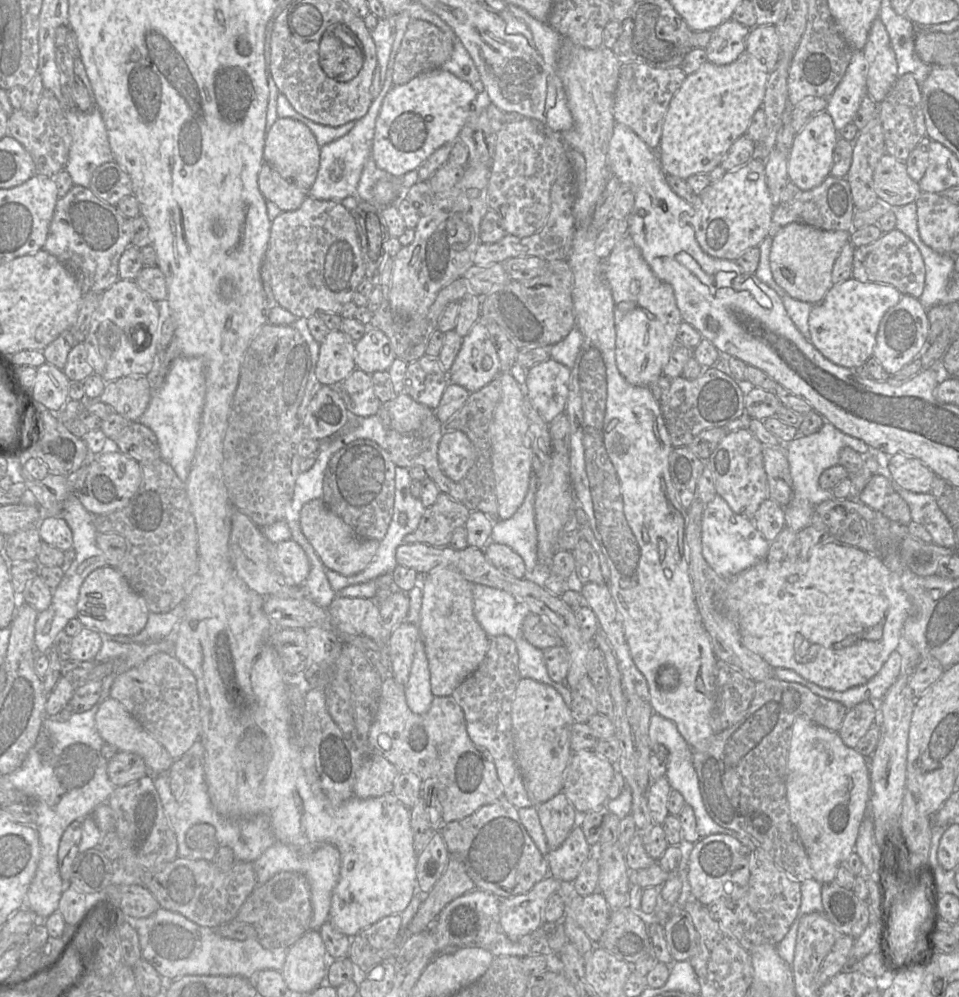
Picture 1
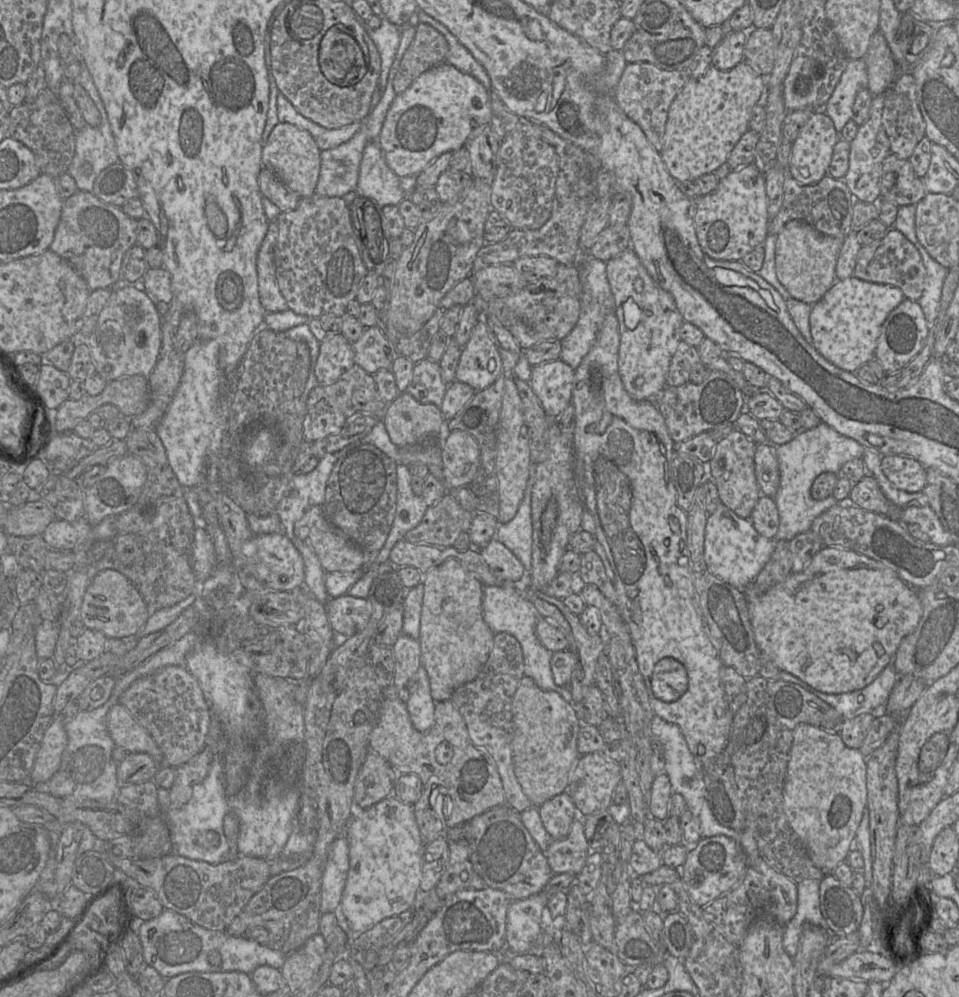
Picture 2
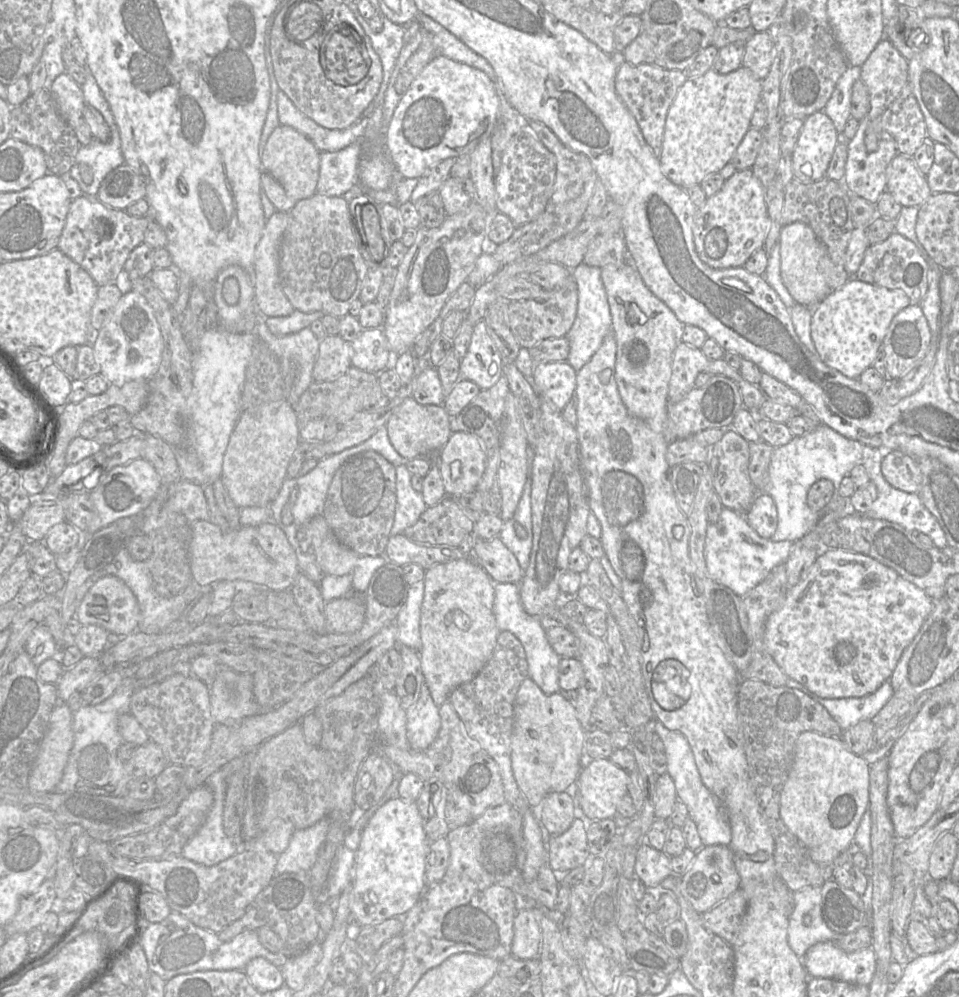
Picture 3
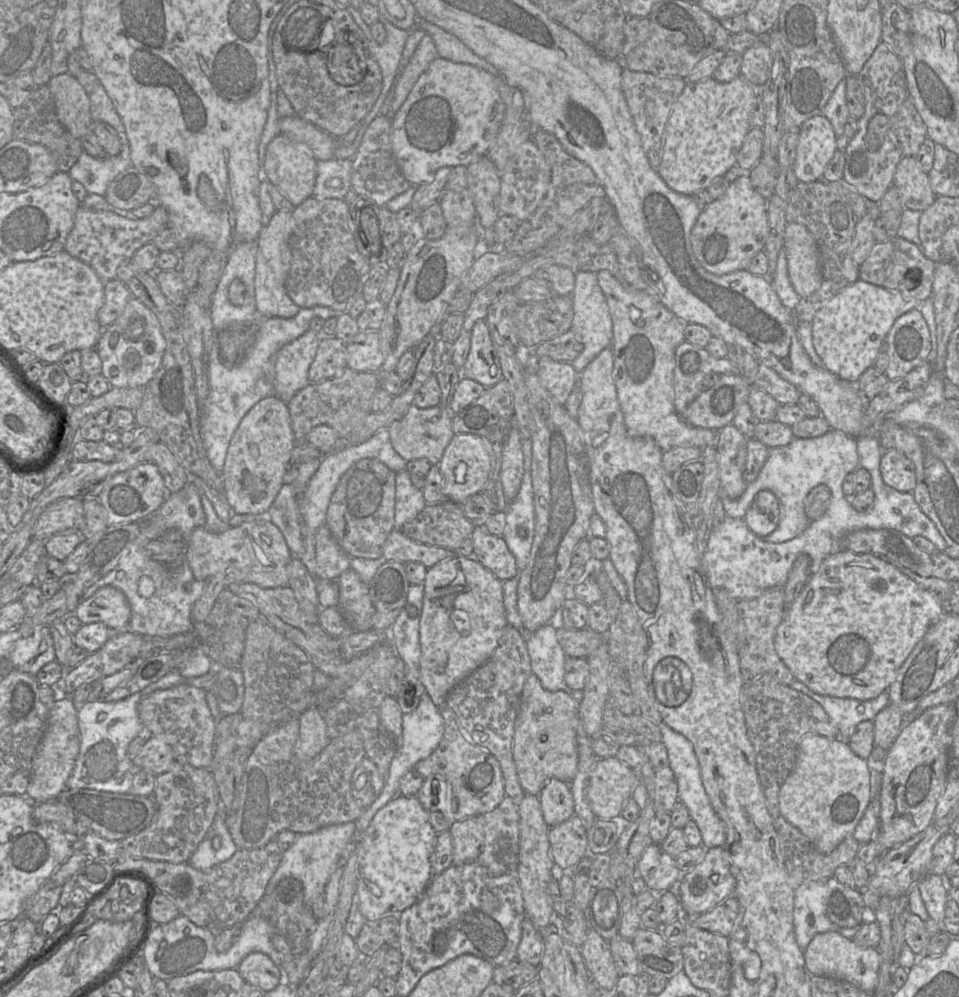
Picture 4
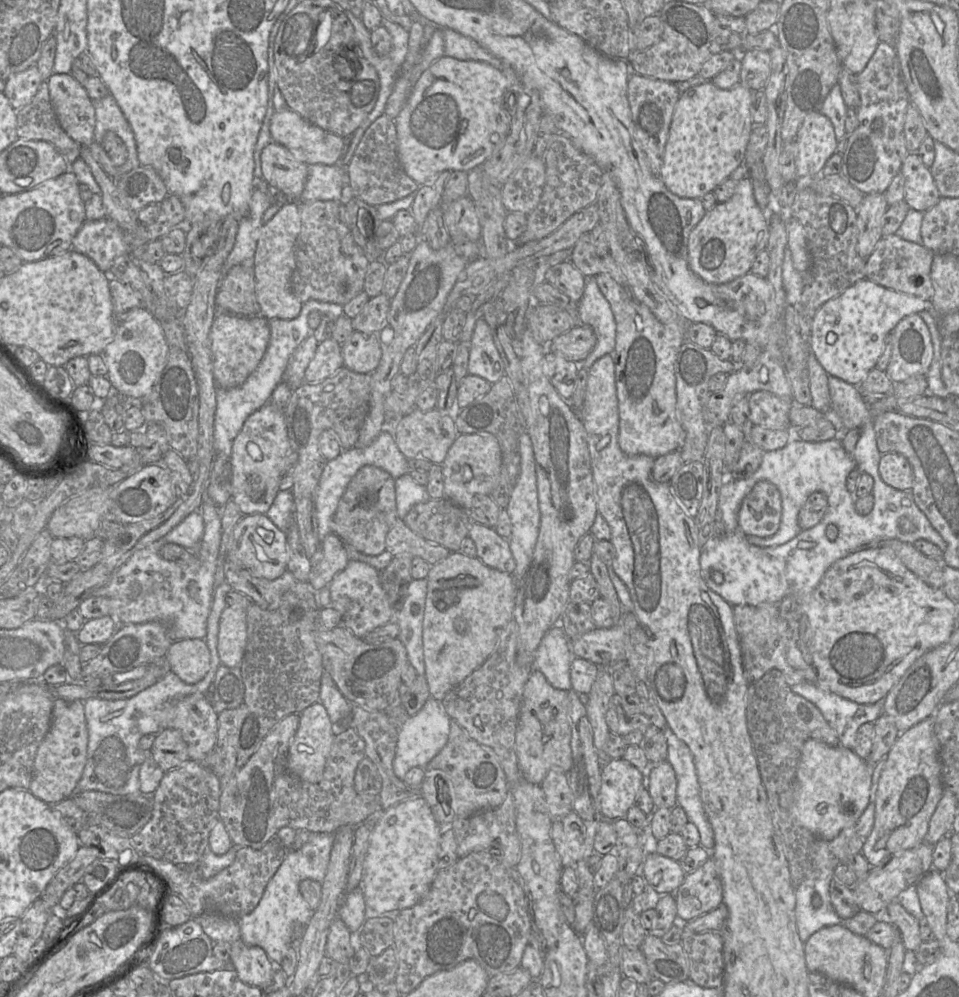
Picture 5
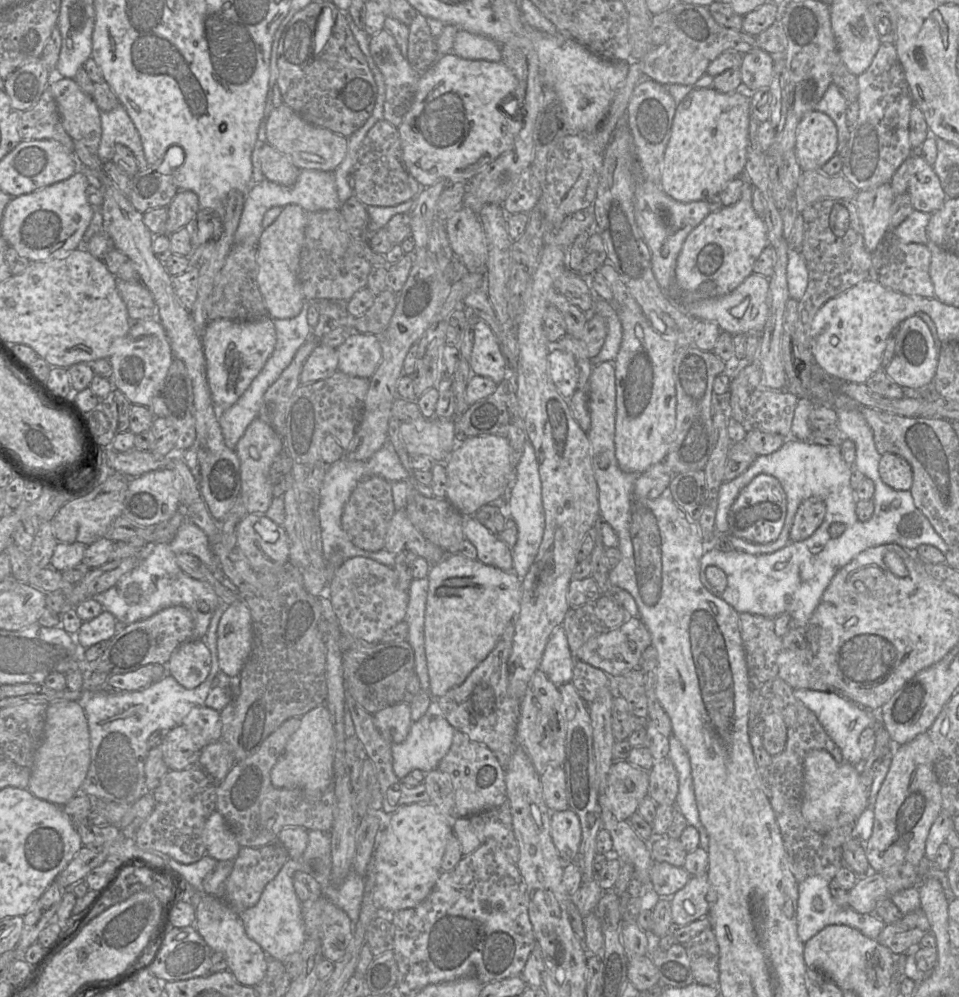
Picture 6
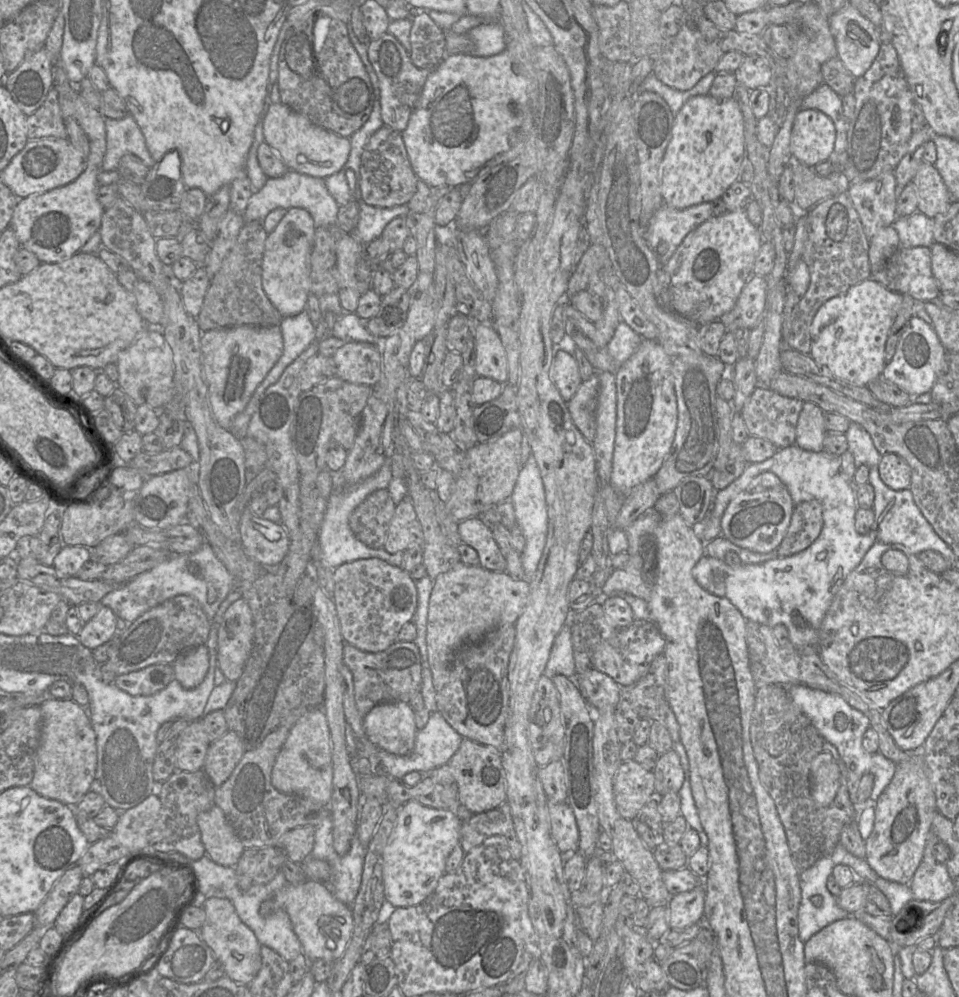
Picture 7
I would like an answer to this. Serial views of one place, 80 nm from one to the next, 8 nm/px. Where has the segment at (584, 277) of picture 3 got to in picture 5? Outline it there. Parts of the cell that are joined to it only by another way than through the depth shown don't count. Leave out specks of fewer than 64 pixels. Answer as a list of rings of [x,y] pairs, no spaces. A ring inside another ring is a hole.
[[[586,277],[583,295],[577,303],[579,321],[592,327],[597,342],[578,367],[590,367],[602,356],[611,354],[616,344],[616,322],[610,304],[600,291],[595,277]]]

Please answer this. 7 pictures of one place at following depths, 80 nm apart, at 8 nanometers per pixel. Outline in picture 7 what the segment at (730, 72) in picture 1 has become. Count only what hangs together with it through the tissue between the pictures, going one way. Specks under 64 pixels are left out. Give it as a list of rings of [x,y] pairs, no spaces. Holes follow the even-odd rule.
[[[710,94],[691,97],[674,117],[671,140],[661,163],[664,205],[682,210],[721,198],[739,180],[745,157],[745,122],[736,99],[719,100]]]

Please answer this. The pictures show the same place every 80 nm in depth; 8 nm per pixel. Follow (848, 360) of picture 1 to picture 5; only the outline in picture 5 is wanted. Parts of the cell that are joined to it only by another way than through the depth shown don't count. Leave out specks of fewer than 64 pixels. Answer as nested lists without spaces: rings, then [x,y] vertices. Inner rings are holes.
[[[867,278],[858,280],[816,312],[810,338],[811,351],[829,375],[859,386],[876,367],[886,336],[904,317],[924,310],[935,314],[931,300],[891,290]],[[828,333],[835,334],[834,344],[827,343]]]

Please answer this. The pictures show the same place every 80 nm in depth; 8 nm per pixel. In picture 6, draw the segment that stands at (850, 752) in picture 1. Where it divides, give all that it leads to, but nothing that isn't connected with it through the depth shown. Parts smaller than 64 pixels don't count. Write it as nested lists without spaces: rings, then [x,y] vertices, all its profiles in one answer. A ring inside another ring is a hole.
[[[814,749],[804,759],[804,783],[801,813],[811,828],[827,832],[840,814],[858,818],[868,806],[869,789],[861,780],[858,768],[848,762],[838,763],[826,750]]]

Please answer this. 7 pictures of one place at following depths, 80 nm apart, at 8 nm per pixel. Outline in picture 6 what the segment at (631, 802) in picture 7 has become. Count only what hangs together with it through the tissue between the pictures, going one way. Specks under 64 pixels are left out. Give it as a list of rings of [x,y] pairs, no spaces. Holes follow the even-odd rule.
[[[614,761],[606,784],[605,805],[617,820],[628,820],[648,795],[649,772],[629,763]]]

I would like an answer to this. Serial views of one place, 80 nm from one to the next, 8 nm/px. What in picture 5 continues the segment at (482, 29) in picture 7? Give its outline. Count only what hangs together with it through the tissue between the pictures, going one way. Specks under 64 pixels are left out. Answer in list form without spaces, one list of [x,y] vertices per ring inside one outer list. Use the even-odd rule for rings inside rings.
[[[450,28],[443,29],[444,54],[458,60],[486,62],[493,67],[503,68],[503,62],[480,46],[475,40]]]

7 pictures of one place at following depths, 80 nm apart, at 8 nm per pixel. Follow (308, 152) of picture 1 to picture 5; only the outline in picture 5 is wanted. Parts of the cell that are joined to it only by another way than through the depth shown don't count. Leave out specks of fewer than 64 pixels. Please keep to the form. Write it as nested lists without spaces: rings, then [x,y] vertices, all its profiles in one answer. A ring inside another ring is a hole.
[[[271,142],[261,153],[264,180],[288,201],[298,202],[308,177],[308,165],[298,161],[284,146]]]

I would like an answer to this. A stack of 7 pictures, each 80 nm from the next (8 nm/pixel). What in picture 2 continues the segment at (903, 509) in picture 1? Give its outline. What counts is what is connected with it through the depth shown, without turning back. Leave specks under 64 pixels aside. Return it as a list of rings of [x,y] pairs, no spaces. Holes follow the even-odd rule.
[[[867,474],[853,485],[849,494],[853,505],[900,522],[902,510],[889,501],[882,492],[877,480]]]

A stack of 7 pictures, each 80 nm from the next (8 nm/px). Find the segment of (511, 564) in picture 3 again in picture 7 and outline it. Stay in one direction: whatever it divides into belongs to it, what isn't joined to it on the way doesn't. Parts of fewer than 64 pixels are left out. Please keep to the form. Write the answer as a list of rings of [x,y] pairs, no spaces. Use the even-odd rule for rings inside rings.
[[[478,516],[459,521],[458,532],[461,541],[476,550],[482,568],[495,572],[506,571],[506,559],[491,529]]]

